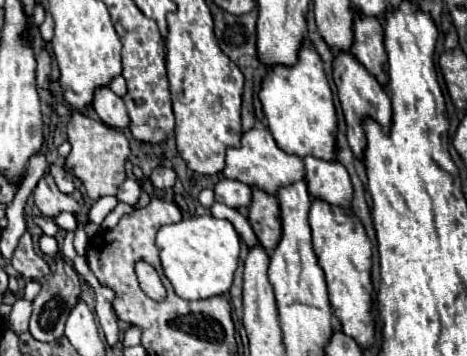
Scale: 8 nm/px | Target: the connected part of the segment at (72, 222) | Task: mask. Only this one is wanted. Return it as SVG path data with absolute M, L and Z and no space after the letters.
M58 213L56 215L56 223L64 229L64 231L76 231L76 217L72 213Z

